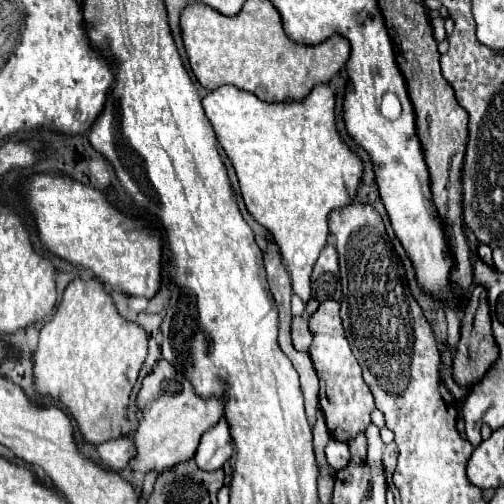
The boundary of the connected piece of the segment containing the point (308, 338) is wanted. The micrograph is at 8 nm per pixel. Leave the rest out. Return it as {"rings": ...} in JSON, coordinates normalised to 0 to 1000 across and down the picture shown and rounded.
{"rings":[[[583,631],[583,639],[579,639],[579,671],[583,671],[583,690],[587,694],[611,698],[623,667],[615,659],[615,647],[611,647],[607,631]]]}

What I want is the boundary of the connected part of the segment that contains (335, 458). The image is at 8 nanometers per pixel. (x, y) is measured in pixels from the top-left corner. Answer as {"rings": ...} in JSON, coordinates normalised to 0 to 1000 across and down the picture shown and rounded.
{"rings":[[[655,873],[647,885],[647,909],[655,917],[655,925],[663,933],[671,929],[687,929],[687,921],[694,921],[694,897],[690,897],[690,881],[671,877],[671,873]]]}

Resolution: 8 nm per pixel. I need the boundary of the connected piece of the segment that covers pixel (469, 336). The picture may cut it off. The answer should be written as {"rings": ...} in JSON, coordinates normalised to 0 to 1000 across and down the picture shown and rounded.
{"rings":[[[940,567],[933,579],[933,591],[921,611],[921,631],[917,631],[917,671],[901,702],[897,718],[897,750],[913,770],[933,774],[948,750],[956,750],[968,730],[980,722],[988,706],[988,683],[980,679],[976,667],[976,639],[972,639],[972,619],[968,619],[968,583],[956,567]]]}

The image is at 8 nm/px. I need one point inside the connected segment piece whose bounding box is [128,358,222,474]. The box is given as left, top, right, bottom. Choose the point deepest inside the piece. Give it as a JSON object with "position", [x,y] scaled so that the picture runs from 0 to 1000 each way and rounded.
{"position":[343,829]}

